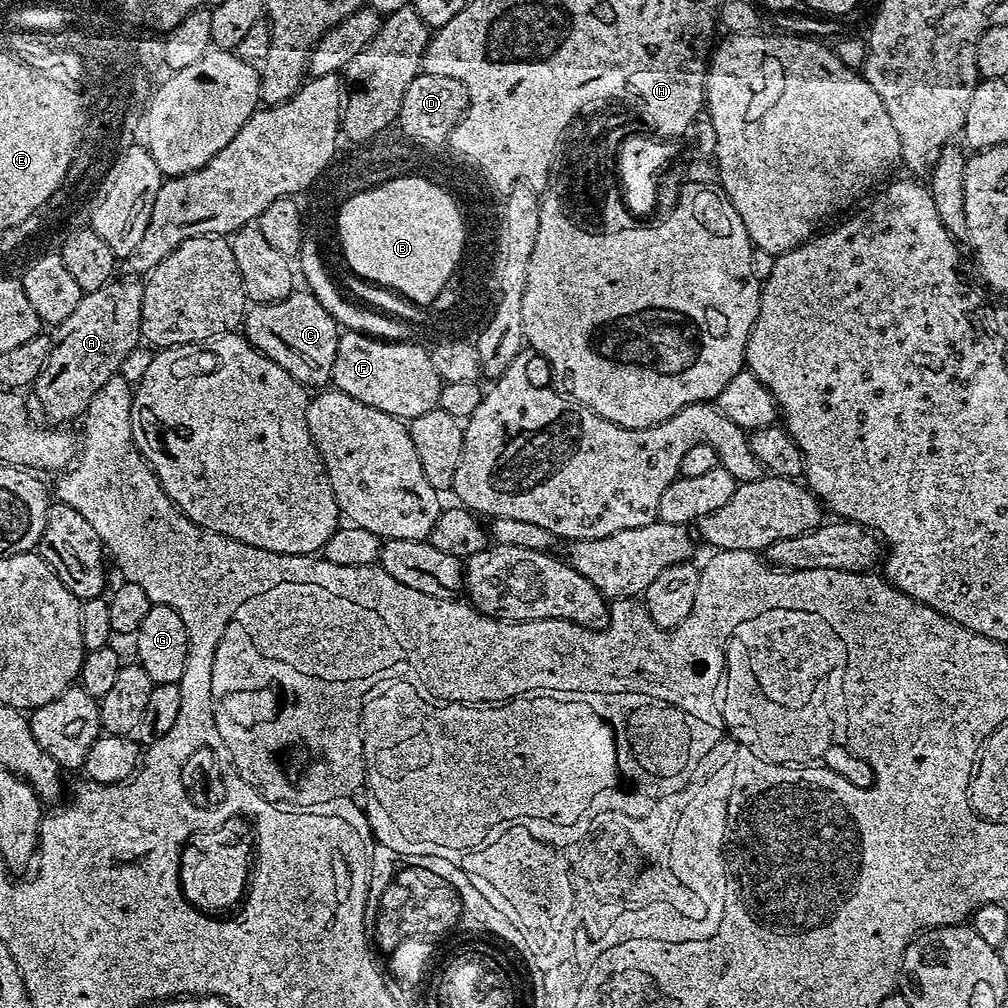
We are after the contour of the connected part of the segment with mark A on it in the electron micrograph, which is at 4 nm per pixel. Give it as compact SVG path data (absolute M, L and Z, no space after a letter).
M113 278L98 290L83 293L74 311L61 324L55 325L48 357L34 385L36 400L53 425L67 425L67 420L79 421L94 394L121 371L120 363L128 352L135 350L136 343L141 343L143 289L139 279Z

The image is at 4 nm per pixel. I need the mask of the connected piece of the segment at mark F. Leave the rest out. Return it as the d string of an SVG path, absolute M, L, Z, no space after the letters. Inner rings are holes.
M344 330L338 338L338 352L334 358L331 387L342 394L350 394L350 398L358 398L358 402L366 402L366 406L374 406L374 410L382 410L399 420L411 422L418 414L426 414L426 410L438 405L440 393L440 375L430 362L429 349L420 344L402 344L395 339L381 339L365 332Z

